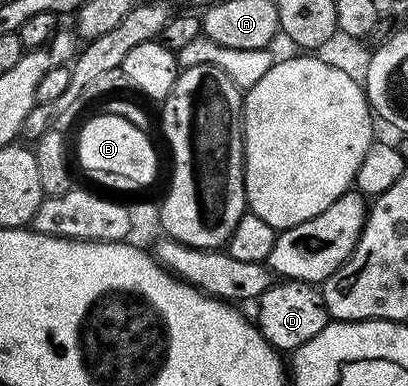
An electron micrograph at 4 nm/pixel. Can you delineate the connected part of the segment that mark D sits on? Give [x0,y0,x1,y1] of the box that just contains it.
[255,282,331,353]

